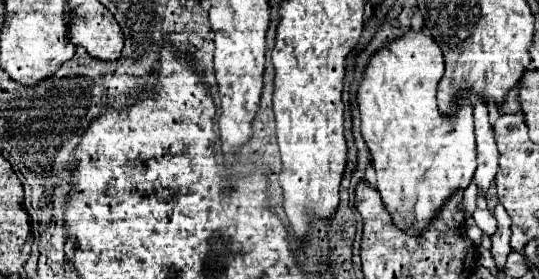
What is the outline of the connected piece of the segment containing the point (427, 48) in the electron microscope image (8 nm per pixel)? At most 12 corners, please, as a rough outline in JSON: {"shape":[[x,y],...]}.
{"shape":[[408,30],[358,90],[392,222],[420,236],[476,170],[470,96]]}

